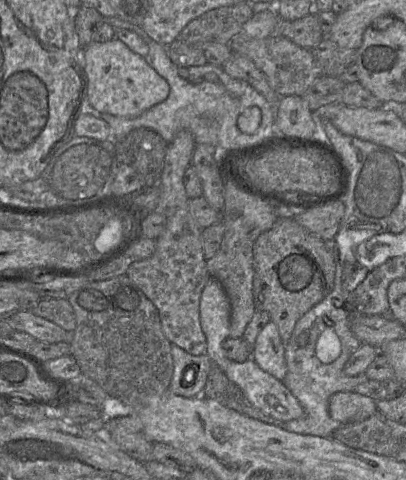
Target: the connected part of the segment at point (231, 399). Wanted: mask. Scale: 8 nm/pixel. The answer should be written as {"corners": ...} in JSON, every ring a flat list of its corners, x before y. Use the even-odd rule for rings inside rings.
{"corners":[[213,365,207,376,202,397,215,400,227,408,267,424,280,427,281,424,285,423,255,408,248,401,243,391,215,365]]}

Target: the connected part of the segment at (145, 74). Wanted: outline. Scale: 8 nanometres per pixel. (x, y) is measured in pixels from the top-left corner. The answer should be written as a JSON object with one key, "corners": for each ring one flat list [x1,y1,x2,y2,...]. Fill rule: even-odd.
{"corners":[[117,38,106,42,91,42,82,51,83,71,86,79,86,95,90,107,99,113,131,118,141,115,149,108,163,102,169,95,169,84,137,53]]}

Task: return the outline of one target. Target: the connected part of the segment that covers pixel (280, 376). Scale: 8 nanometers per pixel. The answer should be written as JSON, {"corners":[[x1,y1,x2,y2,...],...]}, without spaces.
{"corners":[[270,320,257,336,251,358,265,372,280,381,284,379,287,373,285,344,273,321]]}

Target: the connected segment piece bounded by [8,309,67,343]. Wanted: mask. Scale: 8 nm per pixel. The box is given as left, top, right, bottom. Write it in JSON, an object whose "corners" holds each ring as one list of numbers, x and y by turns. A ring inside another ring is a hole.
{"corners":[[30,309,18,311,8,321,12,329,26,332,40,342,63,342,67,336,66,330,45,318,33,314]]}

